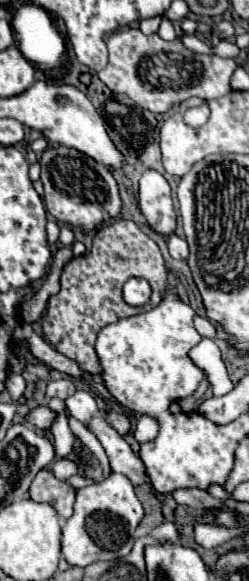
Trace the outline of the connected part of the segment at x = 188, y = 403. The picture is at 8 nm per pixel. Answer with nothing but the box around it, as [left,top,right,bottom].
[179,373,209,412]

